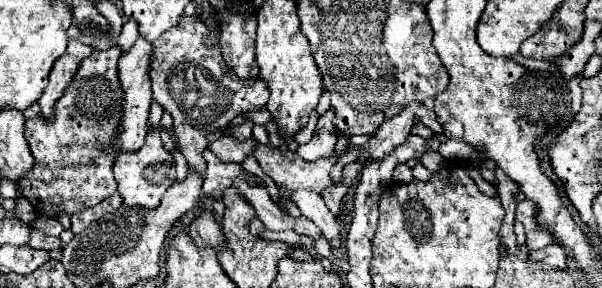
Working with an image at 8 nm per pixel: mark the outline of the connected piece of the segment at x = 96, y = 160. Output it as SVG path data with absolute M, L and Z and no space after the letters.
M108 48L108 50L94 50L92 56L88 56L74 80L70 82L64 96L56 102L56 116L52 122L46 122L44 118L32 118L26 120L26 140L34 156L34 168L18 182L20 194L34 206L38 216L44 218L58 218L60 214L76 214L78 210L90 208L100 204L104 198L116 192L116 180L112 178L112 166L116 158L108 152L108 142L114 144L116 134L116 122L120 122L120 102L122 102L122 88L118 80L118 58L120 48Z

